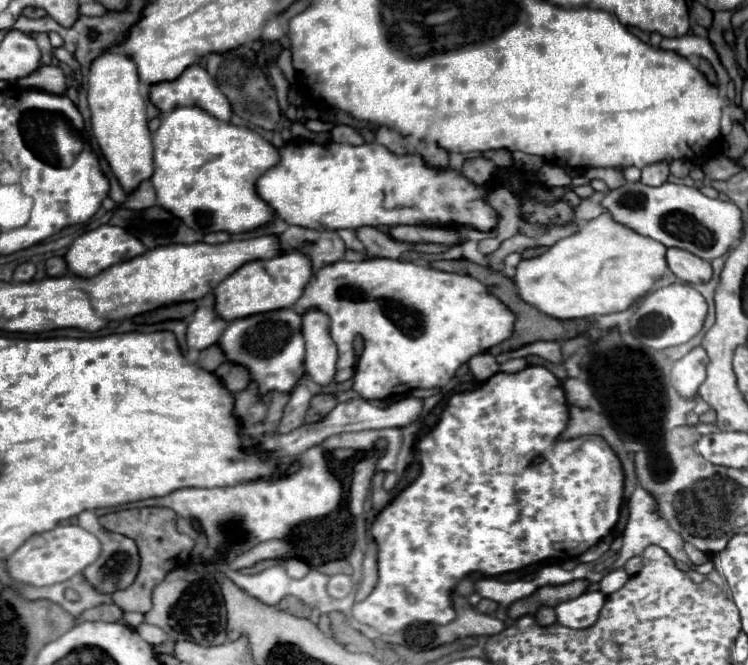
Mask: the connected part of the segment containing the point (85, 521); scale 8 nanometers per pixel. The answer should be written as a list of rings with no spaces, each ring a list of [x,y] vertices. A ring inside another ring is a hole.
[[[91,510],[81,512],[77,520],[79,520],[81,528],[85,528],[87,532],[93,532],[101,540],[101,544],[103,544],[103,552],[97,558],[97,562],[93,562],[89,568],[83,570],[87,582],[93,584],[99,592],[105,592],[105,594],[111,594],[115,590],[123,590],[123,588],[131,586],[135,576],[137,576],[137,572],[139,572],[139,552],[137,552],[135,542],[131,538],[127,538],[127,536],[121,536],[121,534],[105,530]]]

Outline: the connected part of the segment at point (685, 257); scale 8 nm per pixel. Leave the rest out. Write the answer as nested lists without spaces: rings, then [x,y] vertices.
[[[669,248],[667,262],[669,262],[669,270],[679,280],[689,284],[703,284],[703,282],[709,282],[713,276],[713,268],[707,260],[701,260],[681,248]]]

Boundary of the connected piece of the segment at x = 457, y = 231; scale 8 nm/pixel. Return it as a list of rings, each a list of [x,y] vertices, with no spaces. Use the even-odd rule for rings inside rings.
[[[395,226],[395,228],[381,228],[389,232],[395,240],[403,242],[437,242],[437,244],[457,244],[465,238],[461,228],[439,228],[439,226]]]

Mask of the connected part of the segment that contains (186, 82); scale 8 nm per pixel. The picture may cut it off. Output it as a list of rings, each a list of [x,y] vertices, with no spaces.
[[[191,64],[175,80],[151,84],[149,100],[163,114],[177,106],[199,106],[219,120],[231,118],[229,100],[225,100],[225,94],[217,88],[217,84],[213,84],[213,78],[199,64]]]

